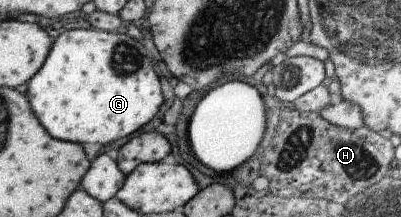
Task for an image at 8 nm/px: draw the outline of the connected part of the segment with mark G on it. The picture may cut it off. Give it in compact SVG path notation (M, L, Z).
M92 27L88 30L73 29L56 34L51 53L43 68L30 81L26 94L50 137L78 145L108 145L136 133L158 113L160 103L164 101L160 95L158 77L152 69L152 58L143 41L128 36L124 31L105 32Z

